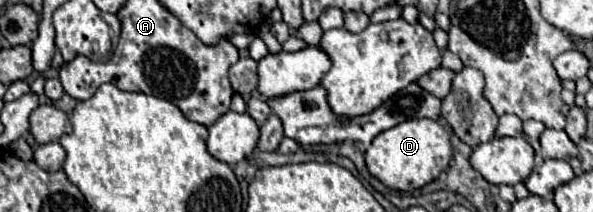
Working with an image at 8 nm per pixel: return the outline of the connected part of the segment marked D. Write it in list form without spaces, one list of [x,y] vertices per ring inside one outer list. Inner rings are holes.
[[[429,118],[407,120],[377,134],[365,152],[369,174],[381,180],[385,186],[403,192],[411,192],[413,188],[433,182],[449,166],[451,158],[453,148],[447,130]]]

